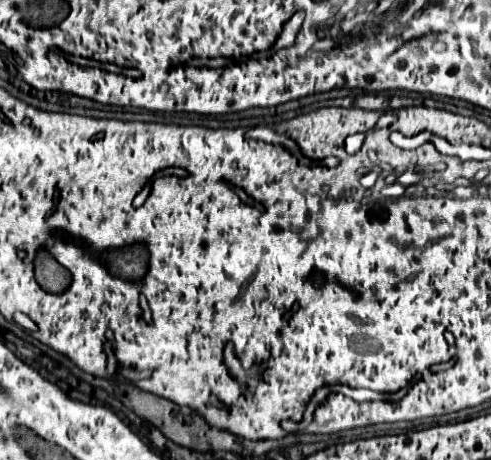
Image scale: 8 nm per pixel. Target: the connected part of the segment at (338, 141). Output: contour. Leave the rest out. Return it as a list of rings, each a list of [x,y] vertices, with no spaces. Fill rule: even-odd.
[[[333,106],[333,108],[321,108],[321,110],[315,110],[287,121],[281,121],[278,123],[276,130],[289,134],[291,138],[295,138],[295,142],[299,144],[299,148],[309,158],[317,158],[317,160],[327,158],[327,156],[339,158],[344,171],[346,171],[346,175],[350,175],[355,170],[364,166],[362,162],[370,162],[368,150],[371,150],[371,147],[378,147],[377,142],[380,142],[380,145],[382,143],[383,145],[392,145],[389,140],[389,130],[373,131],[380,116],[381,112],[369,112],[369,110],[361,110],[361,108],[337,108],[337,106]],[[367,131],[370,132],[361,149],[354,155],[348,155],[343,147],[345,138],[351,136],[351,134],[357,134],[357,132]]]

